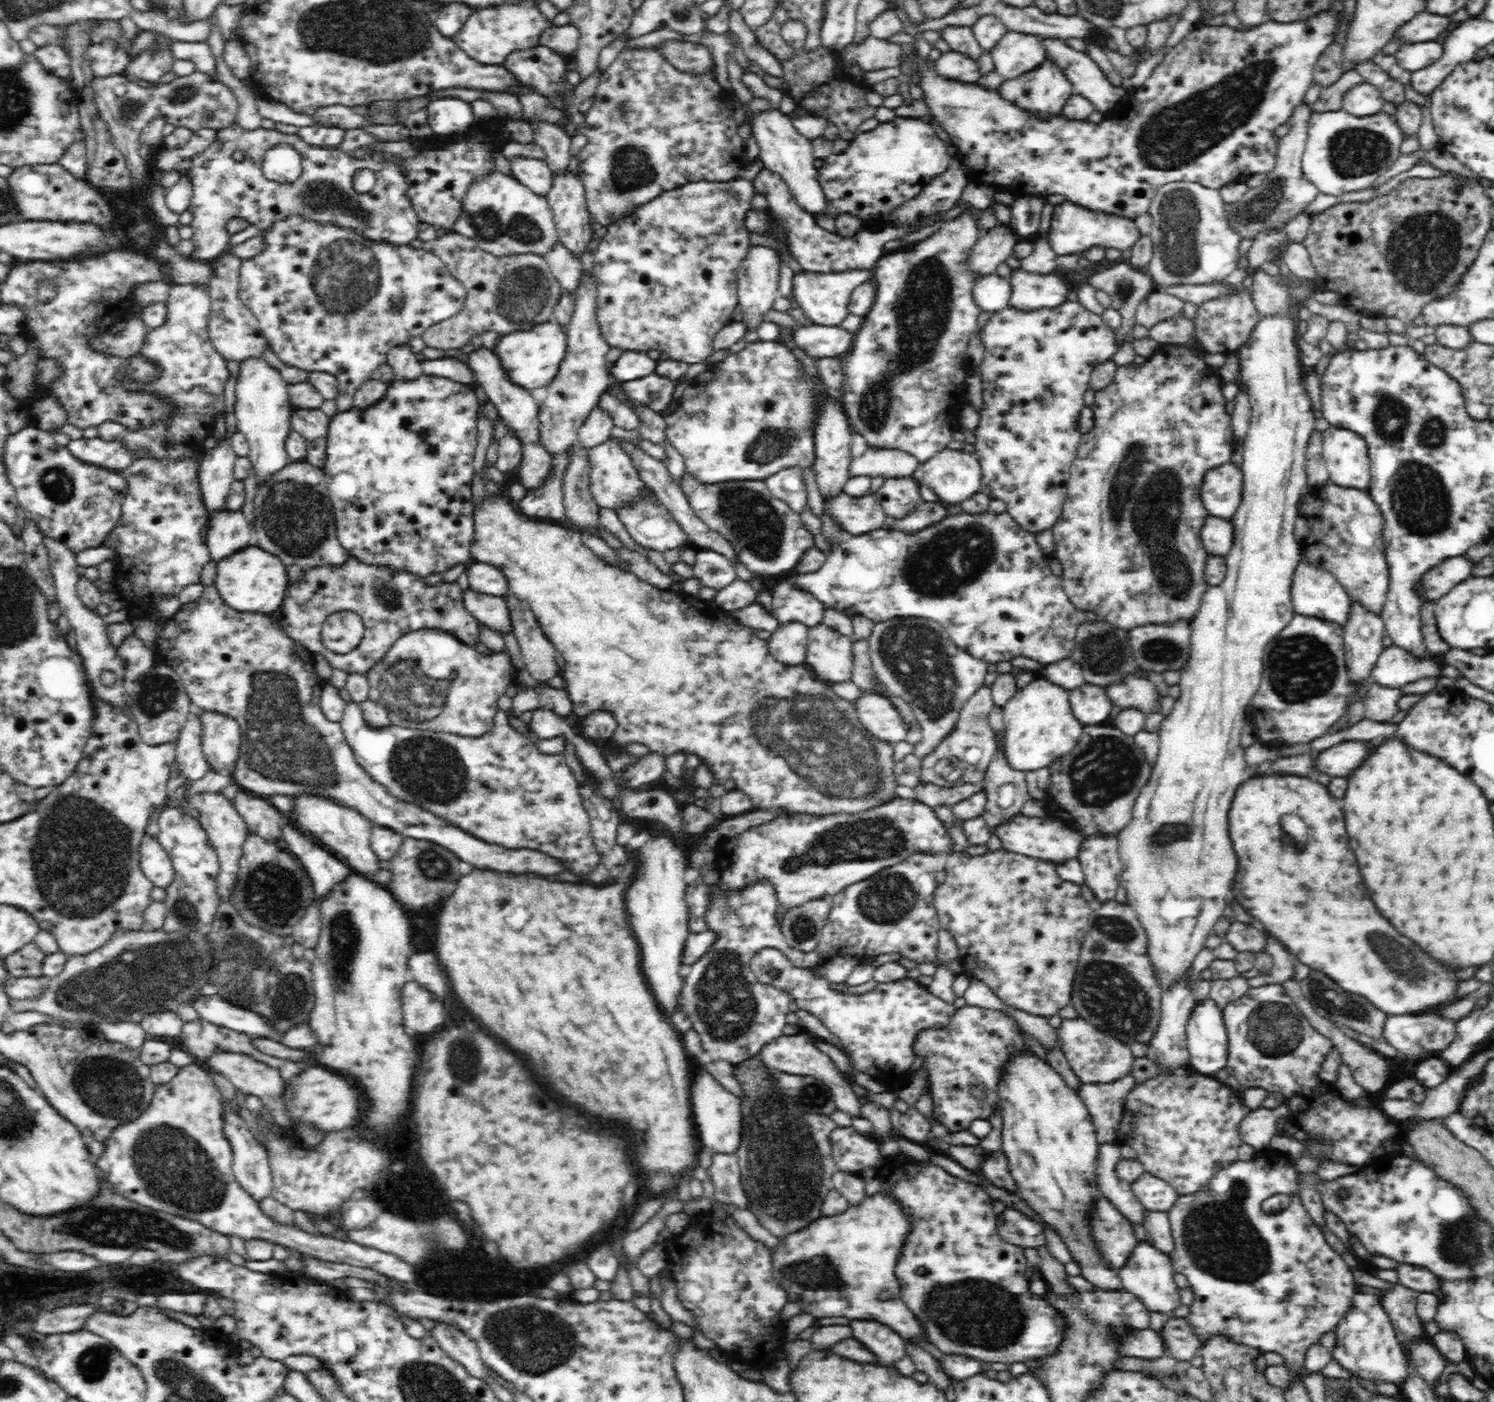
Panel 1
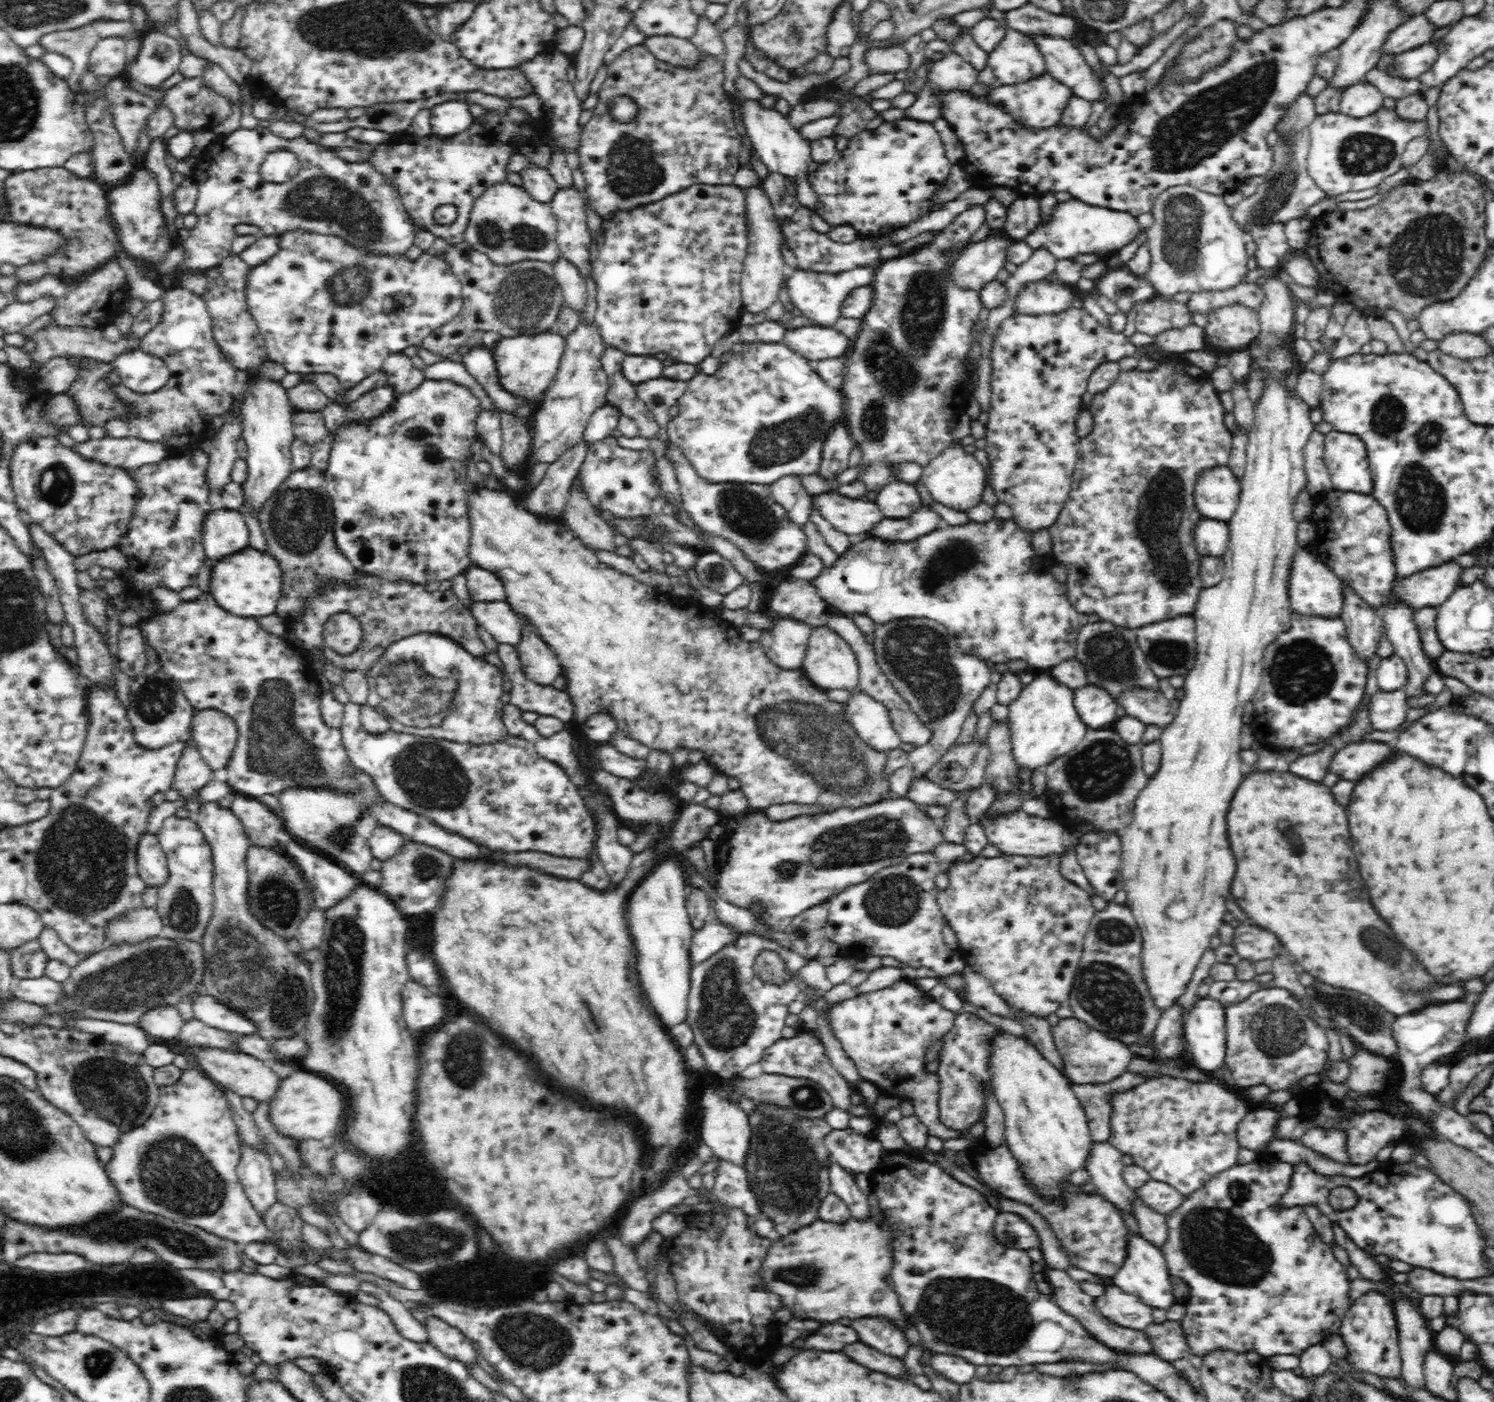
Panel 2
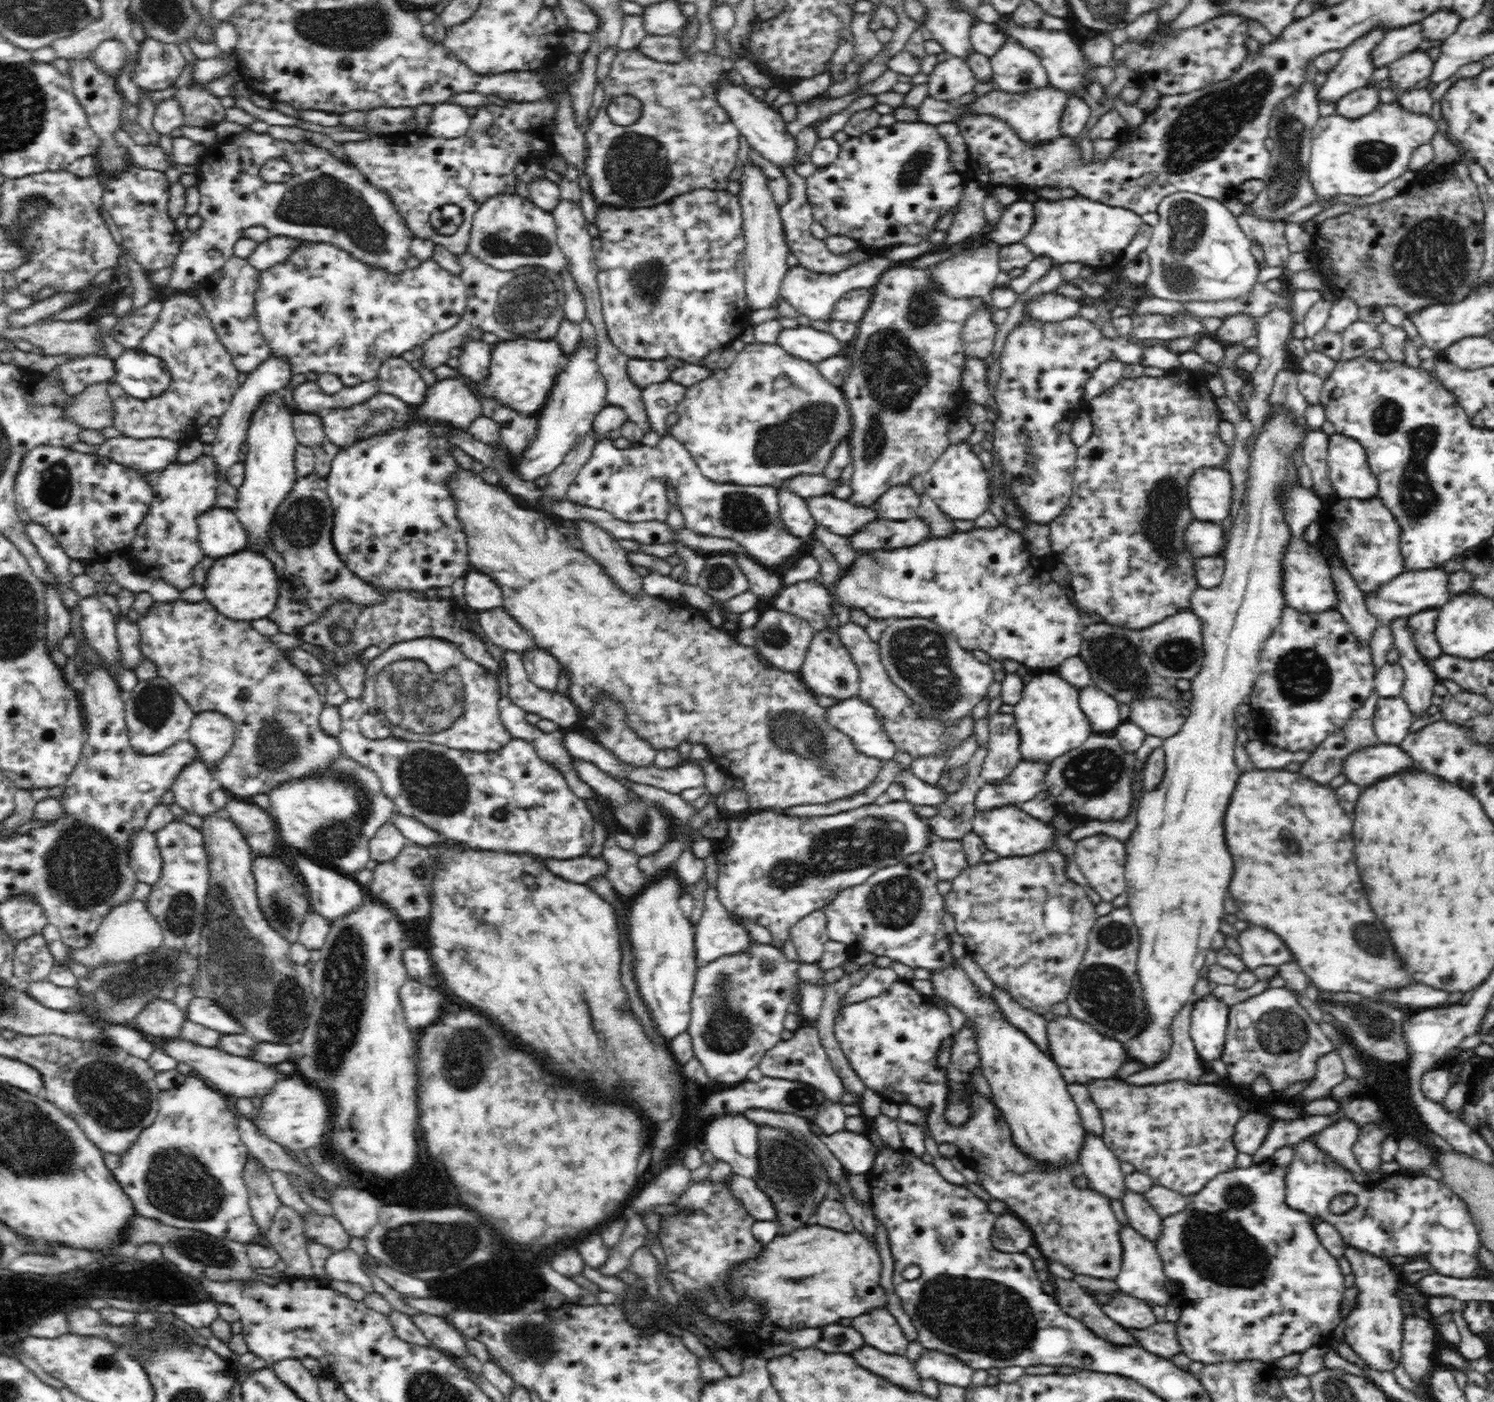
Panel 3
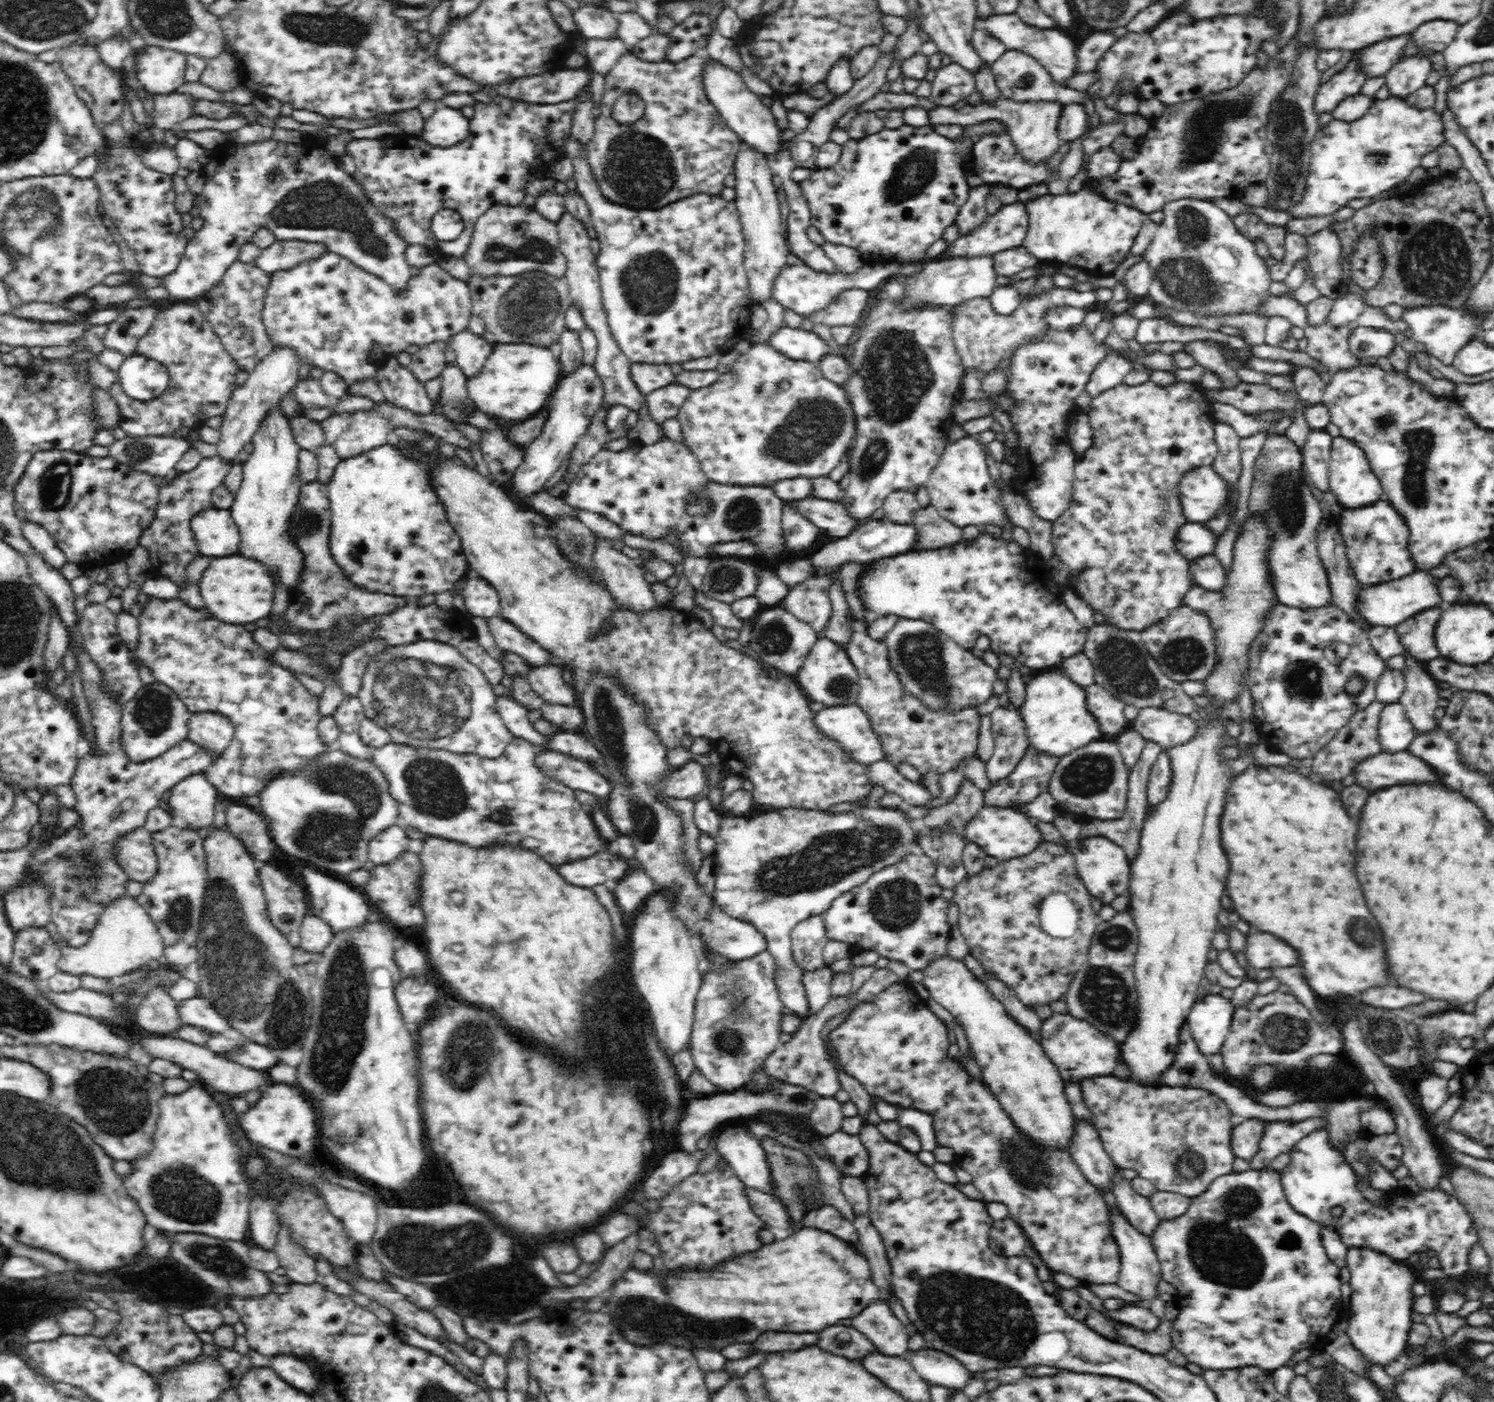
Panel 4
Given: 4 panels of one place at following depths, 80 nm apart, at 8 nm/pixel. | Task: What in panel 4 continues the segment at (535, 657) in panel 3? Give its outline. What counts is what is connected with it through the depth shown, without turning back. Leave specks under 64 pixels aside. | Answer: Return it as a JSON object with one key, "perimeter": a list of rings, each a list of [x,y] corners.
{"perimeter":[[[546,661],[539,665],[527,664],[525,677],[532,685],[532,689],[538,691],[538,694],[546,698],[546,701],[562,705],[577,704],[572,686],[562,679],[563,670],[564,666],[557,661],[554,663]]]}

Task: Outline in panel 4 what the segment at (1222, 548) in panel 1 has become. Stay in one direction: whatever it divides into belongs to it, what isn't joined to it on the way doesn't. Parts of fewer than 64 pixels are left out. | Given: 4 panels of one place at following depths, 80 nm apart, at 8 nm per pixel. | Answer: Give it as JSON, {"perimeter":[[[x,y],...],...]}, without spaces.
{"perimeter":[[[1187,523],[1177,533],[1179,552],[1186,559],[1194,560],[1213,555],[1216,551],[1219,534],[1209,530],[1204,523]]]}

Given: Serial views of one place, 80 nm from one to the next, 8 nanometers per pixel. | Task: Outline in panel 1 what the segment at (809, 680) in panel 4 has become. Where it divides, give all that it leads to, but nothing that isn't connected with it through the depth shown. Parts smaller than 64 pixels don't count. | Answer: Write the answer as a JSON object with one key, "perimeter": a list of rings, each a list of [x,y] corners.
{"perimeter":[[[820,622],[809,627],[805,664],[824,681],[849,681],[852,644],[849,636]]]}

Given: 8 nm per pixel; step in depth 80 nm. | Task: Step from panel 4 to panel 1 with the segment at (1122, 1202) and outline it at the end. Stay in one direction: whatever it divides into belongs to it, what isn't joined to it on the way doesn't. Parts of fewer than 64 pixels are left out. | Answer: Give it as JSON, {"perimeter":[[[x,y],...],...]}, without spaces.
{"perimeter":[[[1147,1211],[1142,1222],[1146,1228],[1147,1242],[1162,1254],[1170,1257],[1176,1248],[1168,1213],[1160,1211]]]}

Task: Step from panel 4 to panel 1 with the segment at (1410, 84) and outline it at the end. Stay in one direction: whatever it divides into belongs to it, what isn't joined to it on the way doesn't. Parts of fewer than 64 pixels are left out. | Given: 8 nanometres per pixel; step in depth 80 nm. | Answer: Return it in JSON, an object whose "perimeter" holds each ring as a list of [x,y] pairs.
{"perimeter":[[[1414,42],[1414,44],[1400,45],[1396,52],[1396,61],[1404,71],[1414,72],[1438,61],[1444,53],[1444,46],[1440,42]]]}

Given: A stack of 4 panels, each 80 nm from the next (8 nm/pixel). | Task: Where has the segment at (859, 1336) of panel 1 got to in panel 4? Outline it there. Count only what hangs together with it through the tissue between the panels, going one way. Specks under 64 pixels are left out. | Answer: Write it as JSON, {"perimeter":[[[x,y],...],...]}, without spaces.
{"perimeter":[[[885,1299],[866,1306],[860,1316],[854,1317],[852,1326],[868,1338],[882,1354],[905,1356],[909,1350],[911,1328],[902,1324]]]}

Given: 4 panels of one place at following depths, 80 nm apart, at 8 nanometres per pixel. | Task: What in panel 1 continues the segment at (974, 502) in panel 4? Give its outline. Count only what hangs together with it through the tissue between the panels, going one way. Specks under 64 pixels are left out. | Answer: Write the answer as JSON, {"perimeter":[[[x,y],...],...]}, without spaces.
{"perimeter":[[[947,446],[920,464],[924,484],[935,492],[938,498],[950,504],[959,504],[973,492],[979,490],[981,468],[975,455],[964,450],[953,450]]]}

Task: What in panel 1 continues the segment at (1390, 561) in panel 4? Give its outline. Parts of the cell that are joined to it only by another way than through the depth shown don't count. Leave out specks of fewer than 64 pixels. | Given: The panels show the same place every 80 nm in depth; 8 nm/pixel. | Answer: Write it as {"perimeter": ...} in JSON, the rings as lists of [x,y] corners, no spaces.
{"perimeter":[[[1328,481],[1320,487],[1308,486],[1297,508],[1310,524],[1310,534],[1301,542],[1301,560],[1330,572],[1353,601],[1380,616],[1390,579],[1382,541],[1383,516],[1369,493]]]}

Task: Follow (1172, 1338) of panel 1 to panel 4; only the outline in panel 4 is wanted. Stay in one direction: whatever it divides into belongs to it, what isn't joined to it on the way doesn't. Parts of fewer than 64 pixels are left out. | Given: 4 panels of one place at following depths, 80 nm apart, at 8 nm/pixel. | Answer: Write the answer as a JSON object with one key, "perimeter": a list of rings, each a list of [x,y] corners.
{"perimeter":[[[1163,1319],[1153,1329],[1142,1330],[1116,1321],[1120,1340],[1126,1340],[1124,1344],[1138,1347],[1140,1350],[1155,1355],[1166,1354],[1168,1350],[1174,1348],[1172,1342],[1173,1326],[1172,1320]]]}

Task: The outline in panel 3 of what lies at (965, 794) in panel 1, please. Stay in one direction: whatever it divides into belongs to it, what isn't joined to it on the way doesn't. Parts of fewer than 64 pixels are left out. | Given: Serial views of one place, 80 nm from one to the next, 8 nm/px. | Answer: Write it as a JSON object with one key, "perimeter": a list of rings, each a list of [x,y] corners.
{"perimeter":[[[901,771],[896,774],[895,780],[898,783],[904,783],[906,788],[905,800],[917,807],[936,807],[950,799],[950,795],[943,792],[938,785],[923,781],[910,771]]]}

